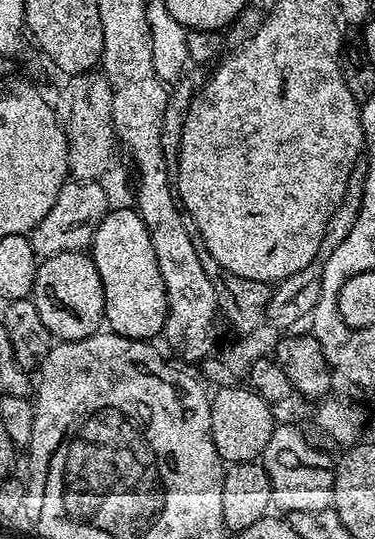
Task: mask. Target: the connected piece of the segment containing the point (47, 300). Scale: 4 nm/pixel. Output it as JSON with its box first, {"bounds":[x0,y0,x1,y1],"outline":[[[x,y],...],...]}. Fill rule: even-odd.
{"bounds":[31,251,105,342],"outline":[[[85,251],[60,253],[54,257],[44,258],[37,266],[31,300],[35,303],[35,311],[39,311],[47,331],[52,333],[58,342],[87,339],[92,333],[98,332],[105,321],[103,279],[99,279],[99,271],[95,267],[92,256]]]}

